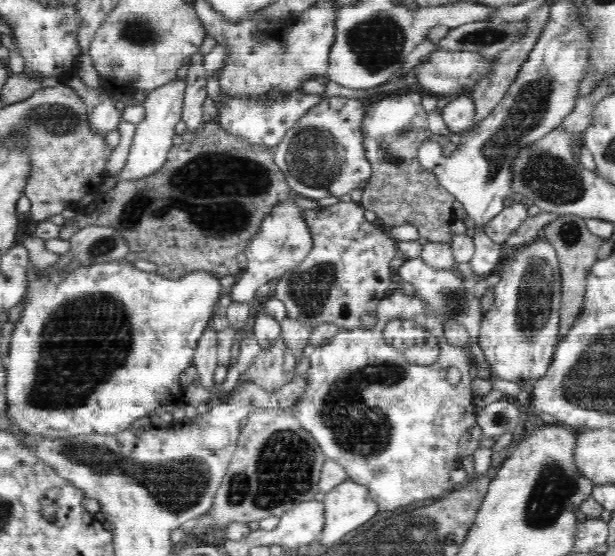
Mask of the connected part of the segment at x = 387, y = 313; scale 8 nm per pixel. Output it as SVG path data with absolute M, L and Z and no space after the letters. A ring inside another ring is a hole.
M401 290L393 291L385 298L378 301L376 306L378 322L372 329L364 329L361 326L356 328L341 328L327 343L318 345L315 347L314 352L311 354L310 368L308 372L308 388L306 388L306 394L302 394L302 398L298 400L292 408L296 410L296 415L300 419L302 426L316 437L316 441L319 442L320 447L324 451L324 454L329 460L339 464L347 472L349 479L352 482L356 482L360 485L366 486L370 497L375 500L376 505L380 510L396 510L396 508L402 508L402 506L408 506L416 500L437 499L442 498L450 490L454 490L457 486L450 481L450 472L452 469L458 468L457 464L457 444L460 440L460 435L477 420L476 411L479 404L476 402L476 398L472 393L472 376L470 376L470 367L468 361L466 361L465 349L461 346L454 345L447 341L447 338L443 335L443 322L430 305L426 304L426 301L419 298L412 298L404 294ZM394 318L405 318L415 320L418 325L426 327L430 332L436 335L439 343L440 354L438 358L429 365L420 365L419 363L411 363L402 351L397 350L394 346L384 343L382 337L382 331L384 326L389 320ZM450 366L457 367L461 372L461 378L456 384L450 384L446 379L446 368Z

